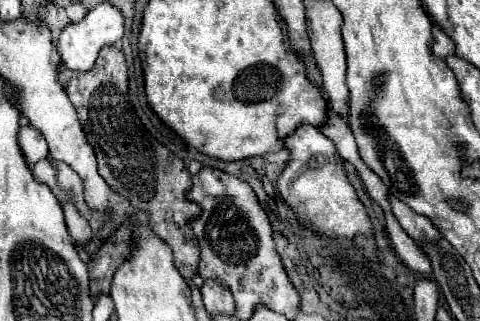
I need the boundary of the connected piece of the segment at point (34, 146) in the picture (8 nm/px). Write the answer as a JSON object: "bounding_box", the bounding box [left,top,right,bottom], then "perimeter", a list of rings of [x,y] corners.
{"bounding_box":[18,126,48,166],"perimeter":[[[32,126],[20,128],[18,144],[20,144],[20,150],[24,154],[24,160],[30,166],[34,166],[38,160],[48,156],[48,144],[46,144],[44,136],[36,128],[32,128]]]}

